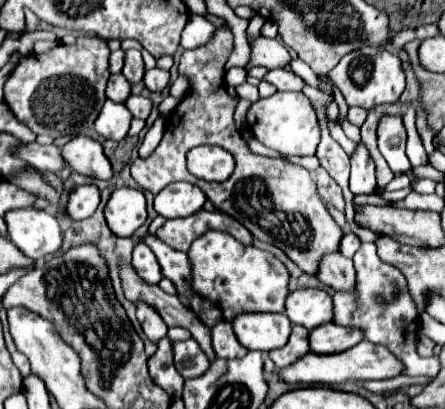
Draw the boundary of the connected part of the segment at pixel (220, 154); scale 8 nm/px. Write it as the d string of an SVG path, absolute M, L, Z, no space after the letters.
M203 145L192 148L187 154L187 168L197 178L223 182L231 176L235 161L233 156L223 148Z

